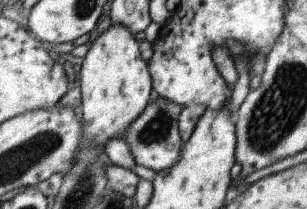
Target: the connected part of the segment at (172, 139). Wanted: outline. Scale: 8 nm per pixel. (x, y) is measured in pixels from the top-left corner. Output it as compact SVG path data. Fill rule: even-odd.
M157 97L153 102L145 105L145 109L139 113L139 117L133 123L127 125L122 138L129 147L129 153L135 165L143 165L154 172L163 171L175 165L182 147L177 121L179 111L180 108L175 103L163 100L163 97Z

